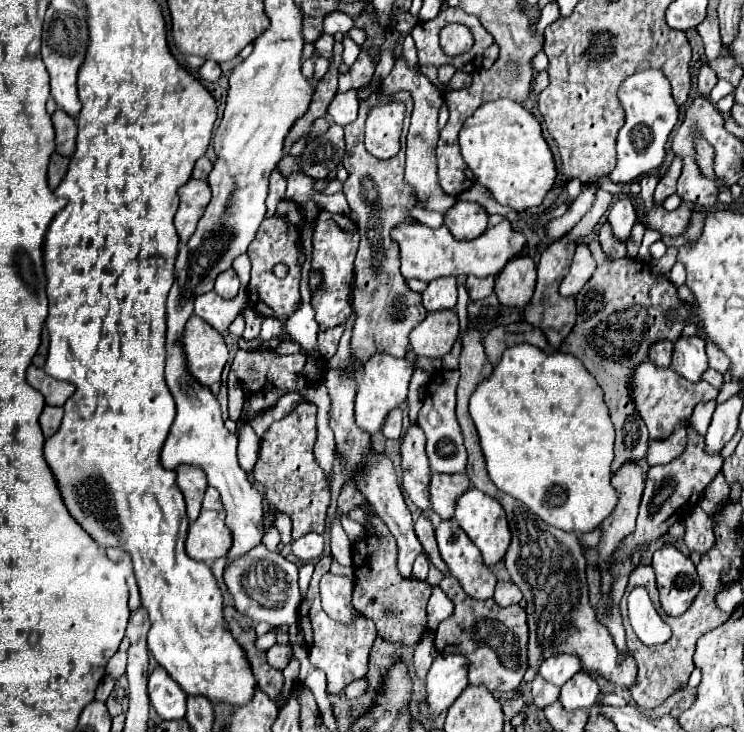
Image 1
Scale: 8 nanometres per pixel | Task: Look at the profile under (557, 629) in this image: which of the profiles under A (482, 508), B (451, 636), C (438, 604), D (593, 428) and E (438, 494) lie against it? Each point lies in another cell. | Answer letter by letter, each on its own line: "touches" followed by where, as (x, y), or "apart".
A: touches (504, 512)
B: touches (527, 637)
C: apart
D: touches (487, 472)
E: touches (468, 479)

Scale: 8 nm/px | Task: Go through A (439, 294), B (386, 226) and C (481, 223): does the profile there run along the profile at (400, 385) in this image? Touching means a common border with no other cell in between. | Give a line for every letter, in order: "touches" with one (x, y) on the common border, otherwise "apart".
A: apart
B: touches (383, 353)
C: apart

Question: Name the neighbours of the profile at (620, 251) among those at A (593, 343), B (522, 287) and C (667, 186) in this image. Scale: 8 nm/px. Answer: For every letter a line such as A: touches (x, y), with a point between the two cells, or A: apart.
A: touches (605, 254)
B: apart
C: apart

